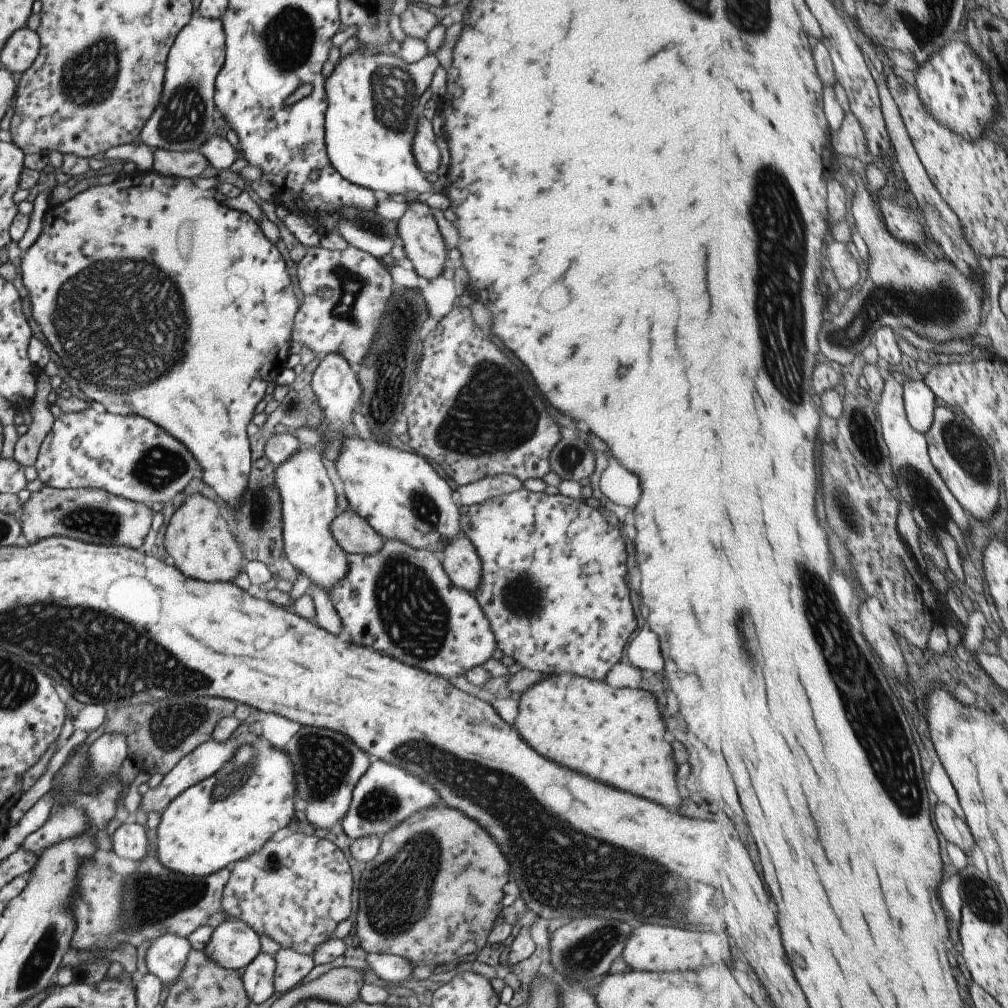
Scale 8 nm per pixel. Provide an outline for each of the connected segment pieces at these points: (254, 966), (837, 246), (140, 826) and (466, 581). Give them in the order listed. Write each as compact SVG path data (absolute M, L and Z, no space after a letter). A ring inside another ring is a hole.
M261 952L242 970L243 985L250 1001L262 1004L274 994L276 960L274 955Z
M835 240L830 241L829 252L827 259L829 260L832 270L840 286L850 290L860 282L860 262L854 258L854 252L848 248L848 243L838 242Z
M130 820L120 826L113 835L113 851L118 858L140 861L146 856L149 846L147 827L142 820Z
M460 534L441 551L440 559L452 584L474 595L482 580L482 564L470 539Z

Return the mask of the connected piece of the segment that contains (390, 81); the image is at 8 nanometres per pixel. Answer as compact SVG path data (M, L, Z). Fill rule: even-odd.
M359 46L347 55L341 55L331 75L324 78L324 90L328 98L328 110L324 118L324 146L328 158L340 176L358 186L373 190L377 195L388 194L424 194L432 190L432 182L420 170L412 142L418 132L418 122L423 117L420 106L422 94L430 87L431 78L439 67L439 60L434 54L426 55L420 62L408 63L392 52L367 54Z

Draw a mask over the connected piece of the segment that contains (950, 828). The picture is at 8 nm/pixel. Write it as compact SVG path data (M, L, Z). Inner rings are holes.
M937 803L936 807L936 826L948 837L950 842L957 844L968 854L974 856L974 836L970 830L970 824L967 820L958 817L956 810L953 810L948 804Z

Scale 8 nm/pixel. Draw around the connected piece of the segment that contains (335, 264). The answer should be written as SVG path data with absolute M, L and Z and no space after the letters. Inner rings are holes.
M348 245L344 250L330 250L318 246L309 248L304 258L298 262L296 276L304 296L292 324L292 340L308 346L317 357L340 354L353 367L360 366L374 344L380 324L388 314L388 304L394 296L394 280L384 268L381 259L374 258L372 254L352 245Z

